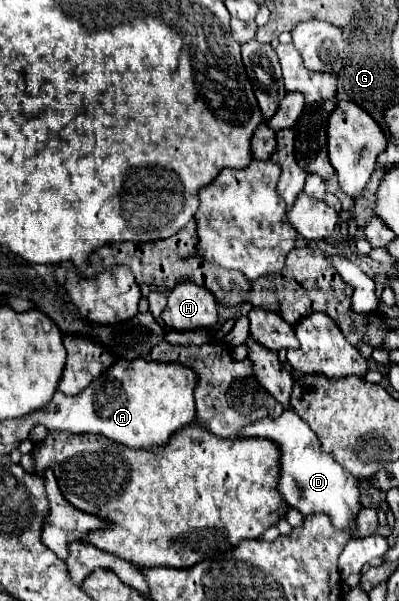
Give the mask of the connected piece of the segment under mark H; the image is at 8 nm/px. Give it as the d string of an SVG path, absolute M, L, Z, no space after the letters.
M179 283L169 293L161 319L167 327L179 331L211 329L219 321L215 297L195 283Z

